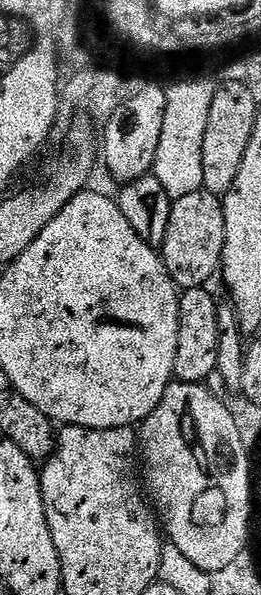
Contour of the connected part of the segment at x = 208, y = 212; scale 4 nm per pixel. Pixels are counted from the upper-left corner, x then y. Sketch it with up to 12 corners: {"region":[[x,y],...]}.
{"region":[[172,199],[159,257],[182,291],[218,273],[225,207]]}

